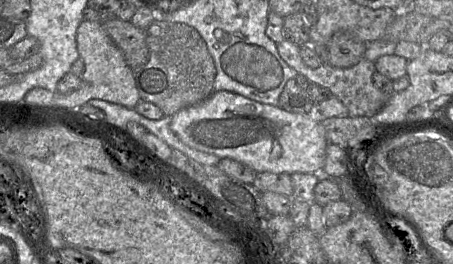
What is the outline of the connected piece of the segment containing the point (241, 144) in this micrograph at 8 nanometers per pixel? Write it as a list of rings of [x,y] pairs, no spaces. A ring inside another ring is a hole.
[[[216,91],[210,98],[180,110],[171,117],[171,130],[189,147],[213,154],[219,159],[230,158],[252,168],[256,173],[309,173],[319,175],[326,160],[329,144],[322,122],[309,116],[288,112],[279,106],[260,103],[229,91]]]

